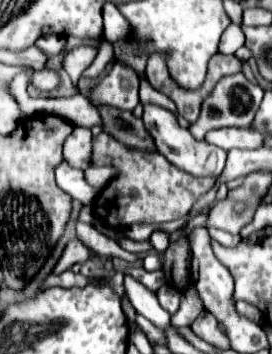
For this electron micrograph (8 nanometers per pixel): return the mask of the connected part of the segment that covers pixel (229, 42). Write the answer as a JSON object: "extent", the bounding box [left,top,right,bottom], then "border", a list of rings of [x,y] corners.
{"extent":[220,24,244,54],"border":[[[230,24],[220,38],[220,52],[234,54],[242,44],[244,44],[244,32],[236,24]]]}

